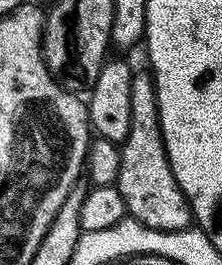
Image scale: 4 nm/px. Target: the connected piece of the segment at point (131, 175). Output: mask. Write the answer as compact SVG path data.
M138 71L131 82L131 130L119 147L121 161L115 186L123 194L126 213L155 230L174 232L190 227L189 203L183 190L179 190L179 182L175 182L175 174L171 174L159 122L157 87L148 71Z

